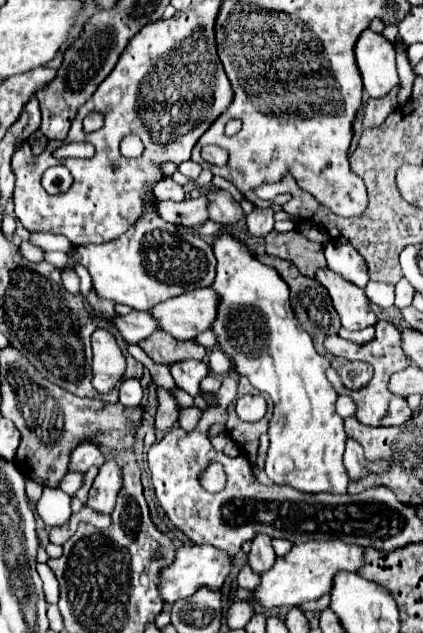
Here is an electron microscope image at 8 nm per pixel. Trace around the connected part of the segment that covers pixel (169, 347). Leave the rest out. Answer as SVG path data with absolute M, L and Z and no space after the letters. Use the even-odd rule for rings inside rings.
M162 329L152 333L148 339L140 341L140 347L148 353L148 357L152 357L156 363L162 363L162 365L170 365L190 357L204 359L204 353L206 353L206 349L194 339L180 341L180 339L174 339L172 335L166 335Z

